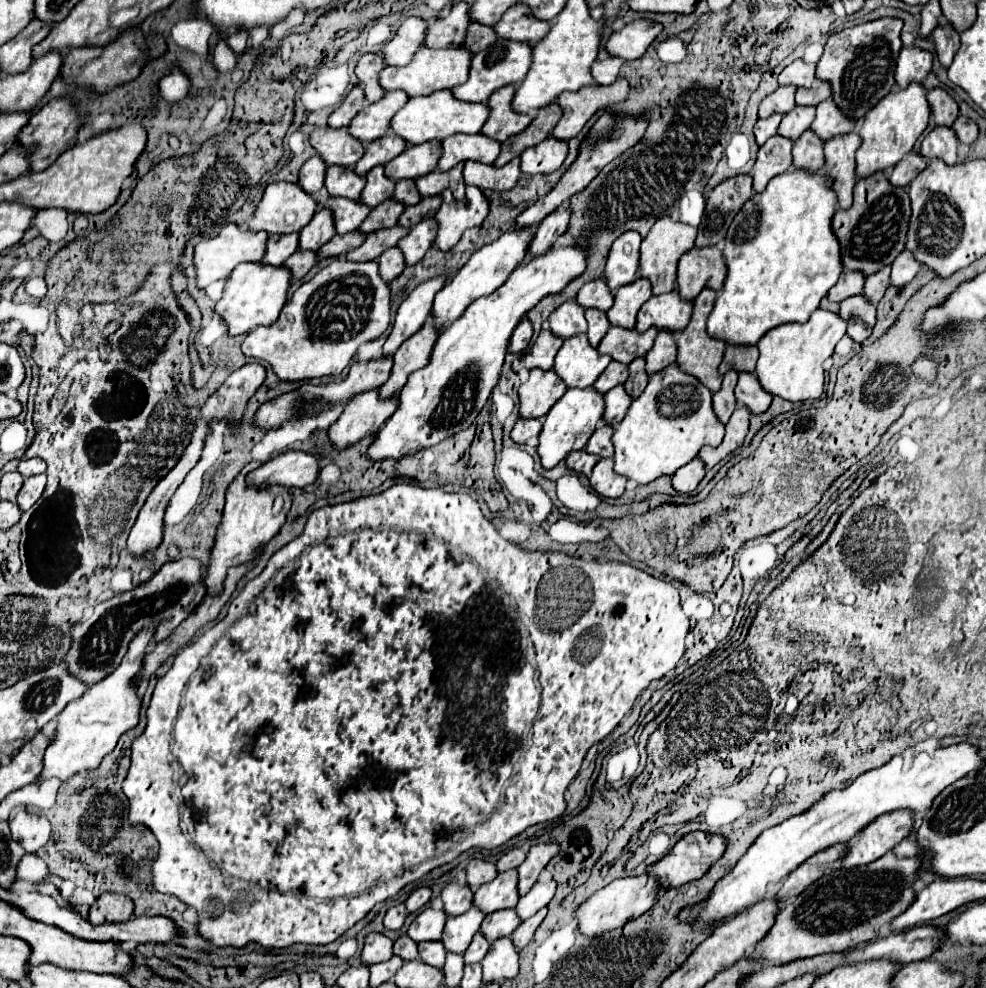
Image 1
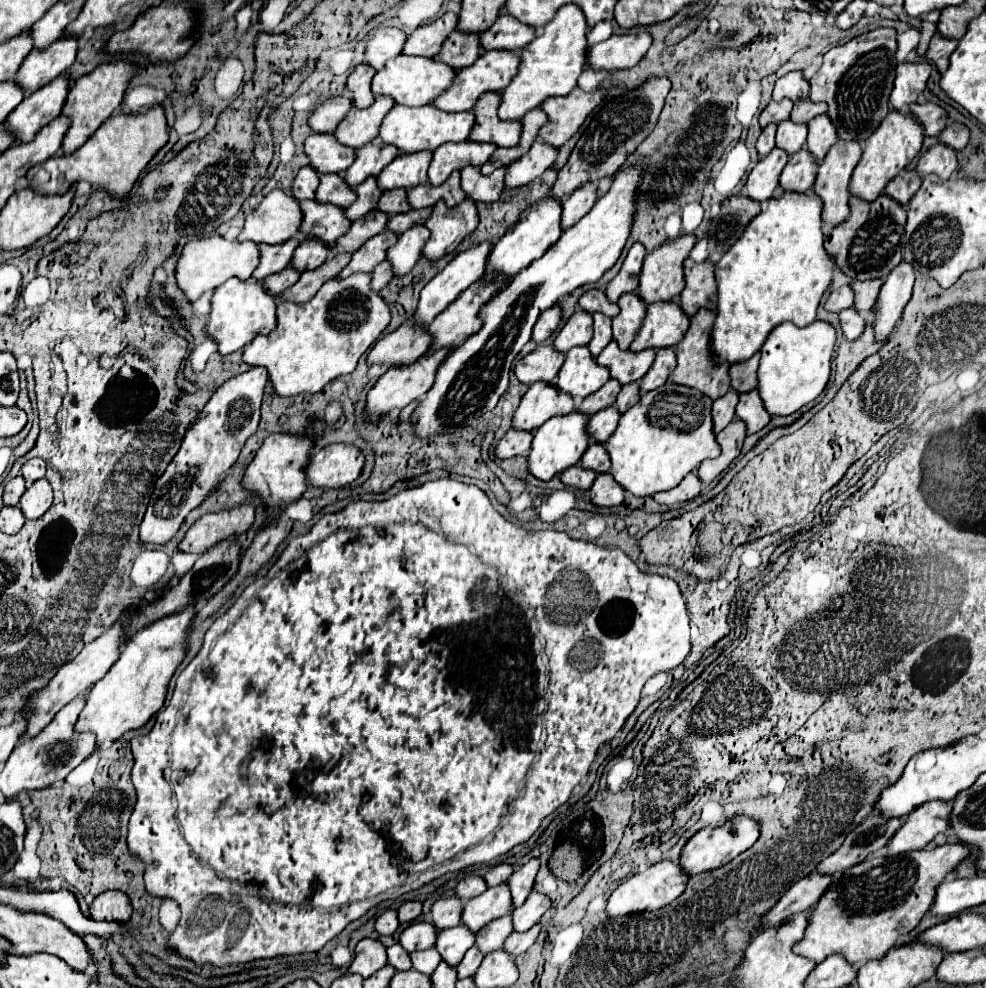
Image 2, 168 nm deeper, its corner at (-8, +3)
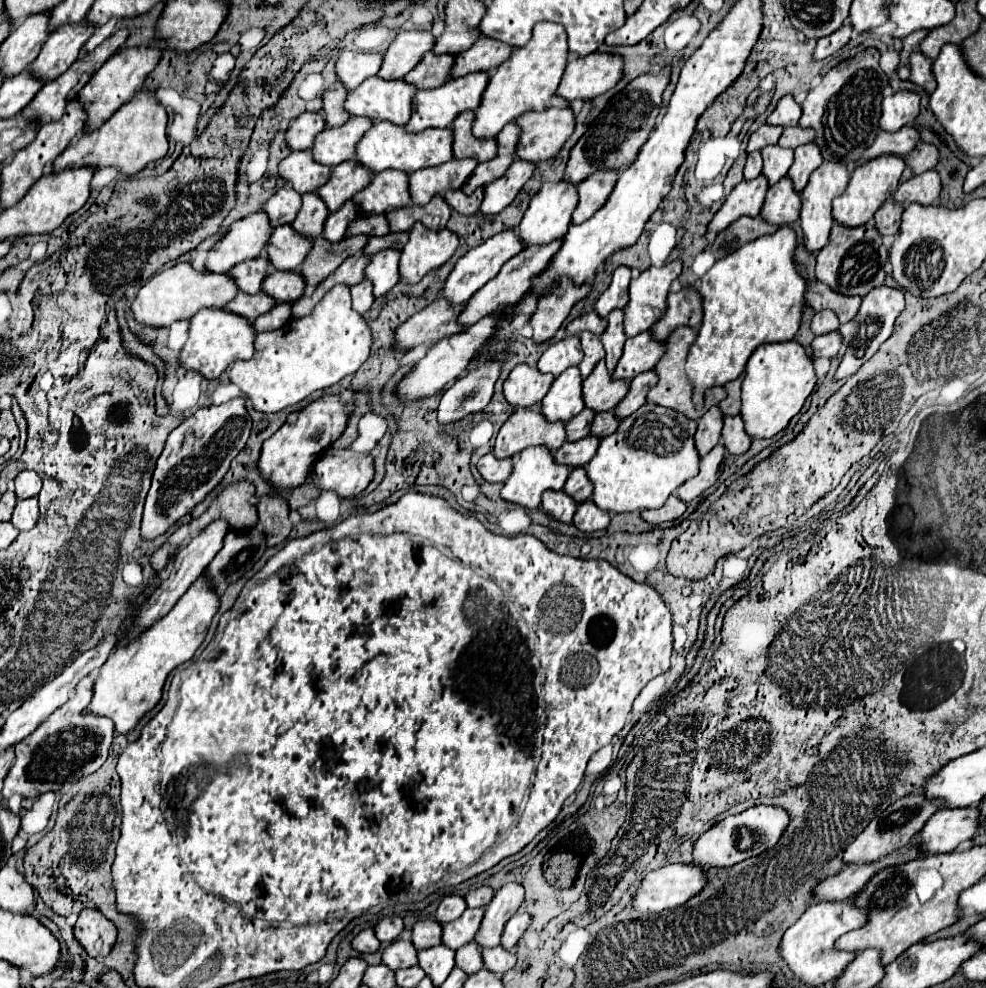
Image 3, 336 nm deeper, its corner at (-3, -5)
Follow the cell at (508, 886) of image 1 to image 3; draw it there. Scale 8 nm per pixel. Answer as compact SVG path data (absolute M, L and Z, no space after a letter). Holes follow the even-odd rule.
M485 907L465 909L465 913L459 919L443 925L443 945L451 947L451 949L459 949L465 943L473 941L481 927L483 913L485 913Z

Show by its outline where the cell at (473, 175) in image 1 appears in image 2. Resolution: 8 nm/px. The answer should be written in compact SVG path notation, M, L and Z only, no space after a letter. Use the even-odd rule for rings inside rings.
M468 165L462 173L460 179L460 187L466 193L468 199L472 199L474 203L490 203L490 201L498 201L502 191L504 191L504 173L506 167L496 169L492 175L482 175L478 167Z

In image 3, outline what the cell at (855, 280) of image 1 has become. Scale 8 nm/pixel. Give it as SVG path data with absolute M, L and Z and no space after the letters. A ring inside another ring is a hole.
M819 311L815 313L813 321L811 321L811 331L815 335L823 335L823 333L829 333L829 331L835 331L839 329L839 319L835 317L835 311Z

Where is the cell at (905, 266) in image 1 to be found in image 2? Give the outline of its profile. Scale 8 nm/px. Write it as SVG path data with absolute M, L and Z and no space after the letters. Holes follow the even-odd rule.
M900 263L884 279L878 299L874 303L874 339L886 343L890 333L898 327L902 311L912 297L914 287L914 269L910 263Z

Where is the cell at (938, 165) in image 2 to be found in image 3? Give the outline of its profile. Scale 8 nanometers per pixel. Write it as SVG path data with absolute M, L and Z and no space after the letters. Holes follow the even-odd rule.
M929 169L923 175L915 175L909 181L903 181L893 193L893 197L899 203L917 201L921 205L931 205L939 199L939 191L941 191L941 177L935 169Z

